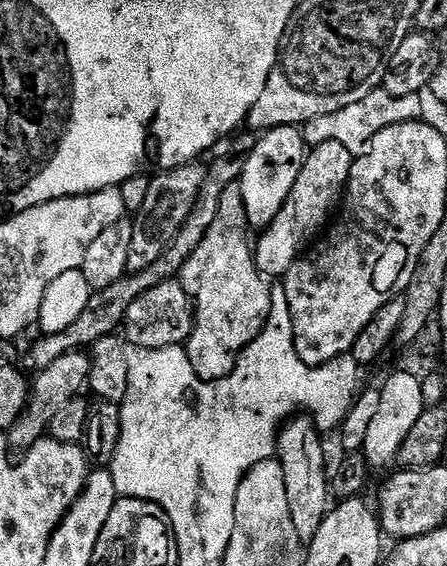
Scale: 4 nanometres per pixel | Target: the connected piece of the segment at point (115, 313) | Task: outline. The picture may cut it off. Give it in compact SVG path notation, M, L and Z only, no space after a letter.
M253 133L244 134L238 134L232 140L234 141L233 147L237 151L231 152L230 155L221 155L213 164L211 162L208 164L203 189L195 201L195 209L191 209L183 229L179 229L175 241L171 241L163 257L157 258L152 265L147 265L147 269L126 273L119 281L115 281L115 285L107 285L107 289L92 292L87 301L87 309L83 309L83 314L71 324L70 328L63 329L63 333L37 337L33 348L25 355L25 363L30 367L30 372L36 373L47 369L47 365L55 362L55 357L63 357L63 353L92 348L95 341L114 334L124 324L127 309L131 309L131 305L135 305L135 301L139 301L139 297L143 297L147 289L155 289L155 285L174 282L180 276L183 265L191 257L191 253L199 249L203 237L207 237L207 229L211 229L212 223L215 222L215 213L219 213L223 193L240 180L241 171L245 167L246 153L255 149L258 136Z

